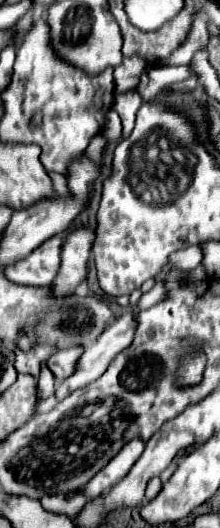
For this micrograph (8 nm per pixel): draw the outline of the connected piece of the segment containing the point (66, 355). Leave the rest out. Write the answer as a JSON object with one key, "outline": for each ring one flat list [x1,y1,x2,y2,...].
{"outline":[[70,347,56,351,48,361,48,369,54,373,56,379,64,379,74,373,74,361,78,361,78,355,82,355,82,347]]}

